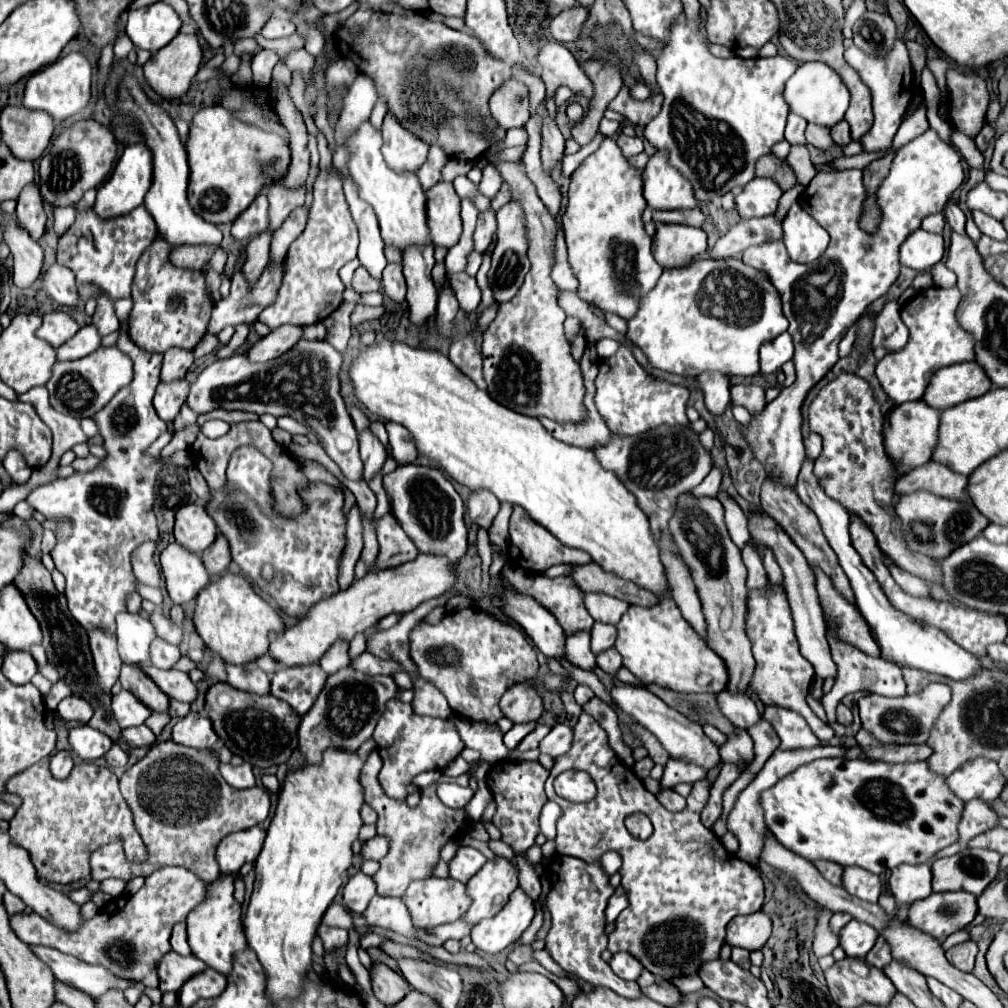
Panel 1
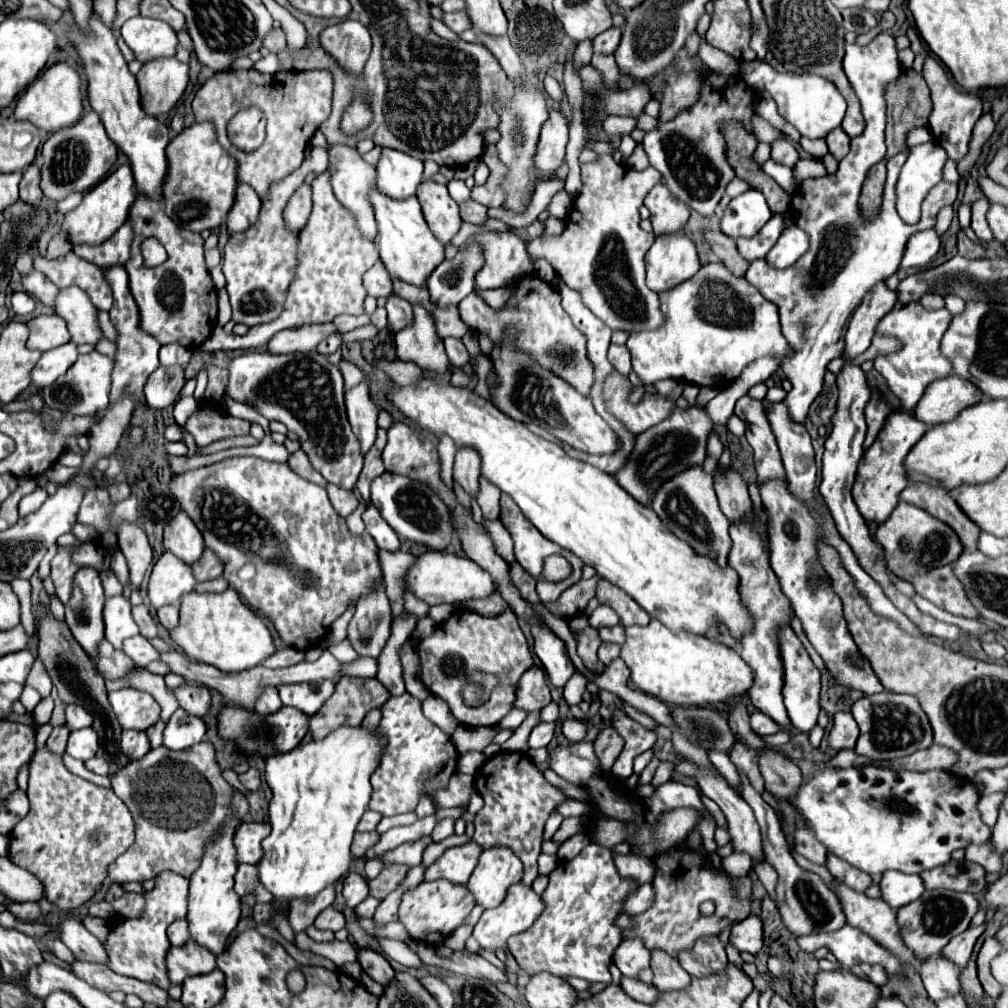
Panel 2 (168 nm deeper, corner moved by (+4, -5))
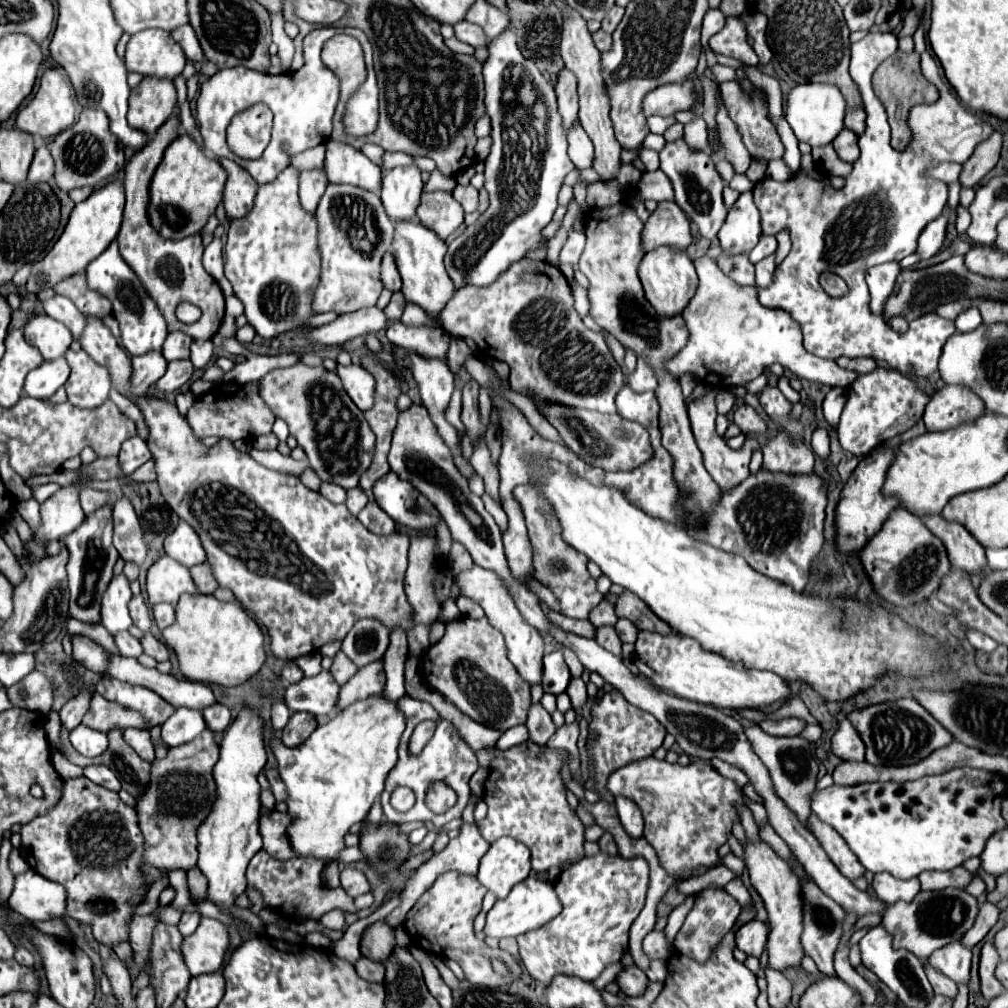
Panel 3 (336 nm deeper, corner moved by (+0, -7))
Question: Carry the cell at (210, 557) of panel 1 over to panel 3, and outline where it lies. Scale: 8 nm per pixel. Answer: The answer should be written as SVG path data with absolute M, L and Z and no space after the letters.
M200 563L200 565L192 567L190 573L192 573L192 579L194 579L196 587L198 587L198 593L206 593L208 595L218 587L218 581L212 575L210 563Z

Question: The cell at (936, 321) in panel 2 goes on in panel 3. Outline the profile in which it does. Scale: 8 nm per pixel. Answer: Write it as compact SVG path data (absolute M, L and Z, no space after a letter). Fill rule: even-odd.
M868 33L864 39L858 43L852 43L852 59L850 59L850 77L860 89L864 109L868 115L868 127L860 135L860 157L852 163L852 173L846 177L846 185L842 189L834 189L832 185L820 183L810 177L798 177L794 175L792 179L778 183L774 179L764 179L754 185L754 203L762 215L762 233L764 235L776 235L780 229L790 231L792 239L792 249L788 257L776 267L774 279L768 287L758 287L758 299L764 307L778 307L784 309L792 315L792 319L800 325L802 335L804 335L804 347L808 353L822 357L822 359L838 359L838 357L872 357L878 363L884 363L884 367L890 367L894 371L900 371L902 375L908 377L932 377L932 373L938 371L938 359L942 353L942 347L946 339L956 331L954 321L944 319L936 313L922 315L922 319L914 319L914 329L908 329L906 333L896 333L892 331L882 317L876 317L868 309L870 293L866 287L866 269L886 263L886 261L900 261L906 255L916 251L916 239L922 233L922 229L938 219L942 215L942 209L948 201L948 187L946 183L940 181L926 181L922 179L922 171L934 163L934 161L966 161L974 147L986 139L986 135L992 133L992 127L982 121L972 109L966 109L958 95L952 91L950 85L940 75L940 65L938 61L926 51L922 53L922 73L924 77L936 85L940 97L932 105L916 105L910 111L910 129L914 133L914 139L910 147L900 153L890 147L890 127L886 121L886 111L878 97L872 91L872 73L876 67L886 61L890 55L894 55L898 49L898 39L894 33ZM822 273L836 273L840 275L846 285L848 293L844 297L830 297L818 283Z

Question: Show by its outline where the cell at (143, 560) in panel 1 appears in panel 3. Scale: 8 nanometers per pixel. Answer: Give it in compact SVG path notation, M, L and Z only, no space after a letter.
M118 497L114 501L112 519L114 519L114 547L118 549L120 557L124 561L142 565L148 549L144 543L144 533L136 517L136 511L126 497Z

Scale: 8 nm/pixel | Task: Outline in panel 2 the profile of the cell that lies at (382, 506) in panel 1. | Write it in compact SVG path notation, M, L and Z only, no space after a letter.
M378 429L376 441L370 447L370 451L364 457L364 469L360 473L360 479L356 483L356 489L360 491L362 499L366 503L370 503L370 483L384 473L384 465L382 465L382 449L386 445L386 429Z

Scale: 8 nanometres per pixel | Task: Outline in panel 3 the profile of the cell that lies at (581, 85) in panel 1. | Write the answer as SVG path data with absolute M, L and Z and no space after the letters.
M692 81L674 83L674 85L662 85L650 91L642 101L642 113L646 117L650 115L674 115L676 111L688 111L694 103L694 89Z

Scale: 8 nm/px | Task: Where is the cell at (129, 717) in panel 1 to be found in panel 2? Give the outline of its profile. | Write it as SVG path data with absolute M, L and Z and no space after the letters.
M120 689L110 691L108 701L122 725L122 729L148 729L152 727L160 717L160 705L156 699L138 689Z

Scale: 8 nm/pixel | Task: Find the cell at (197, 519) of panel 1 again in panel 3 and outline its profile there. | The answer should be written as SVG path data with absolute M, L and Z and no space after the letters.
M180 521L178 527L166 537L164 551L184 567L194 567L206 561L206 553L198 539L198 533L186 521Z

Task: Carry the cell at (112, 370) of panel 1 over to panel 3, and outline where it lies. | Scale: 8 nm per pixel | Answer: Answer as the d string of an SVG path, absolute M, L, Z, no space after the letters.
M68 351L66 361L72 369L64 385L68 403L78 409L100 407L108 399L108 391L112 387L106 367L92 361L84 351Z

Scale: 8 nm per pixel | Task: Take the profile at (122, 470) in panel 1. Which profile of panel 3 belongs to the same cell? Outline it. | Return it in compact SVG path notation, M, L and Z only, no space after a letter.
M112 241L110 247L86 267L86 277L88 277L88 287L92 287L94 291L100 291L102 295L106 295L112 301L114 317L118 319L120 331L122 331L122 345L132 357L144 355L148 351L162 351L162 343L166 341L166 335L168 335L164 317L160 315L158 307L144 291L144 287L138 281L138 277L134 275L134 271L120 257L116 241Z

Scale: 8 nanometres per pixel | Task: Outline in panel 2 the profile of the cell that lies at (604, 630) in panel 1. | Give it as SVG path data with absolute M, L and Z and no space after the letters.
M614 625L614 627L604 627L600 629L600 637L602 641L612 641L612 643L624 643L626 641L626 633L624 633L624 625Z

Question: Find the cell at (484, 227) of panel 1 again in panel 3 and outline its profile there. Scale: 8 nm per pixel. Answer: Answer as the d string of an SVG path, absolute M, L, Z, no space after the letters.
M456 185L452 195L464 207L466 213L474 213L478 209L478 189L474 189L472 185L466 185L466 187Z

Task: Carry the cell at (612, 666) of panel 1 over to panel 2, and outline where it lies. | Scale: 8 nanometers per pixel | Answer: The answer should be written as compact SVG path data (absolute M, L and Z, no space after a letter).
M602 643L598 649L598 657L604 665L614 661L618 655L620 655L620 645L614 645L614 643Z

